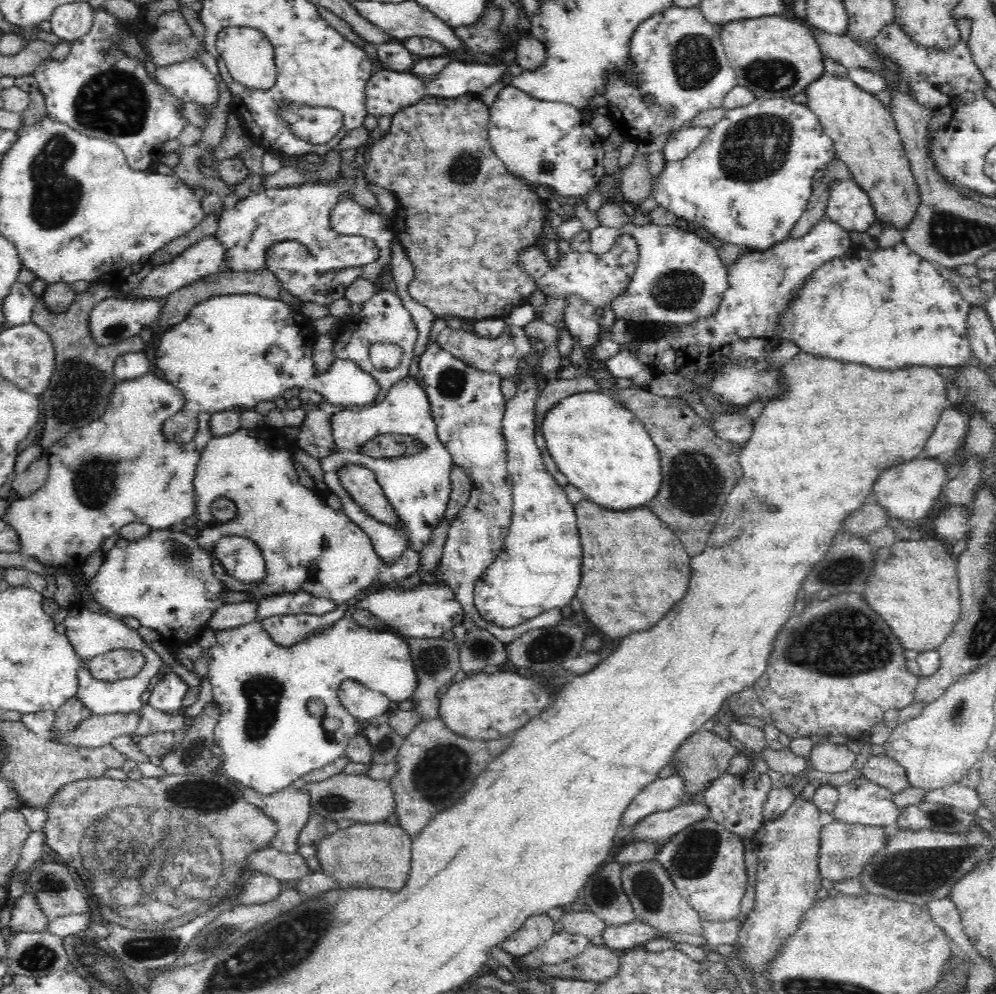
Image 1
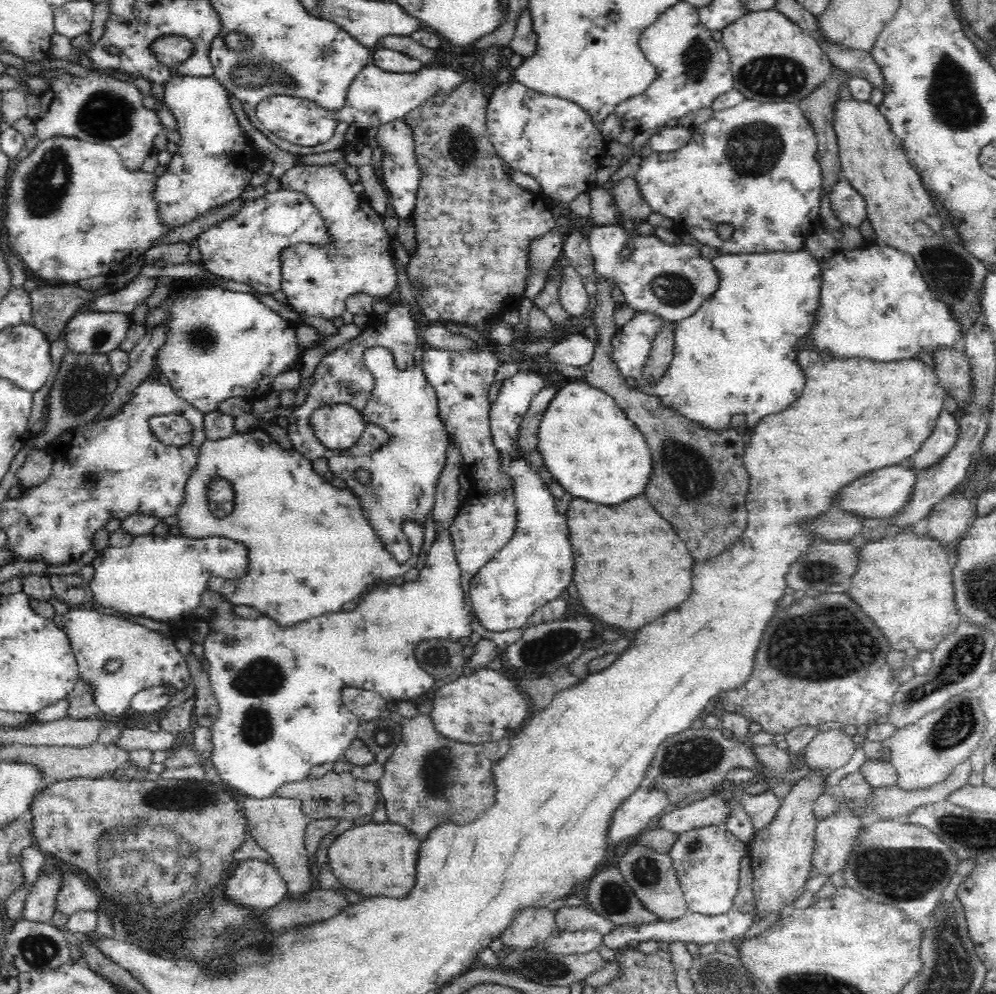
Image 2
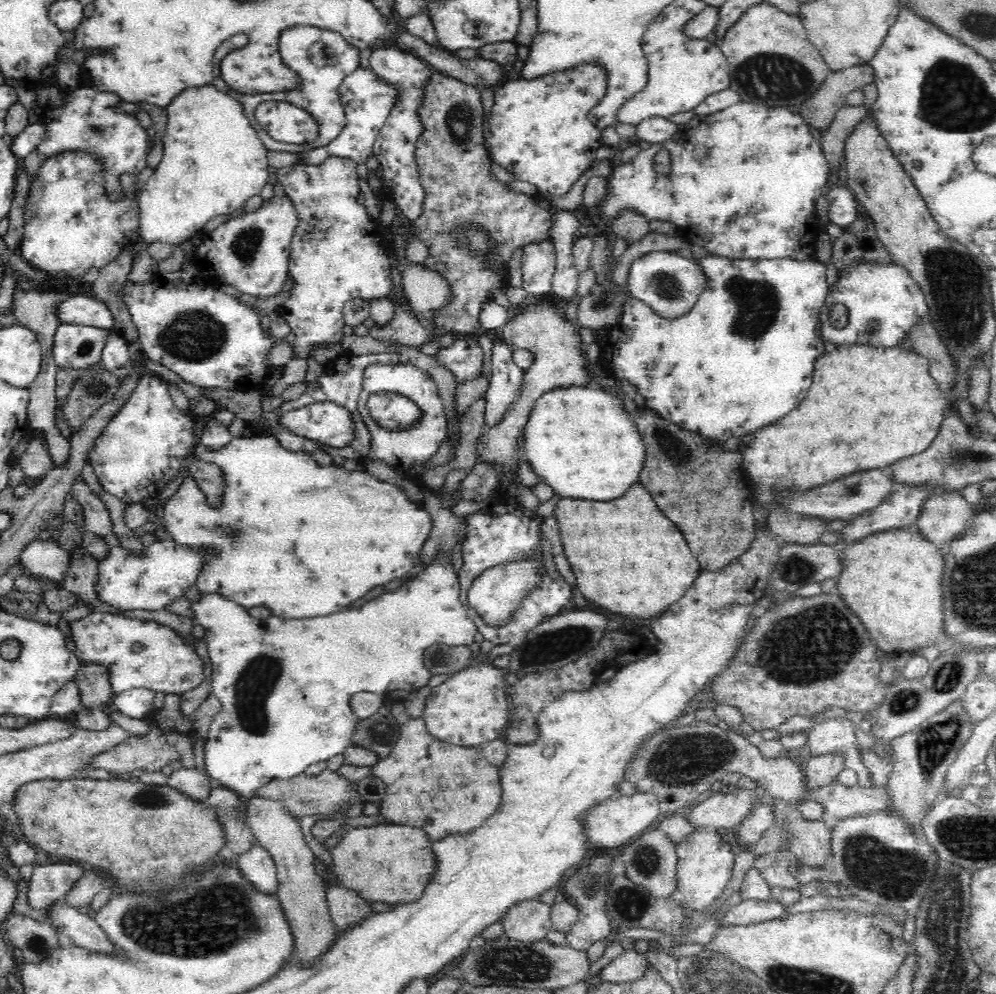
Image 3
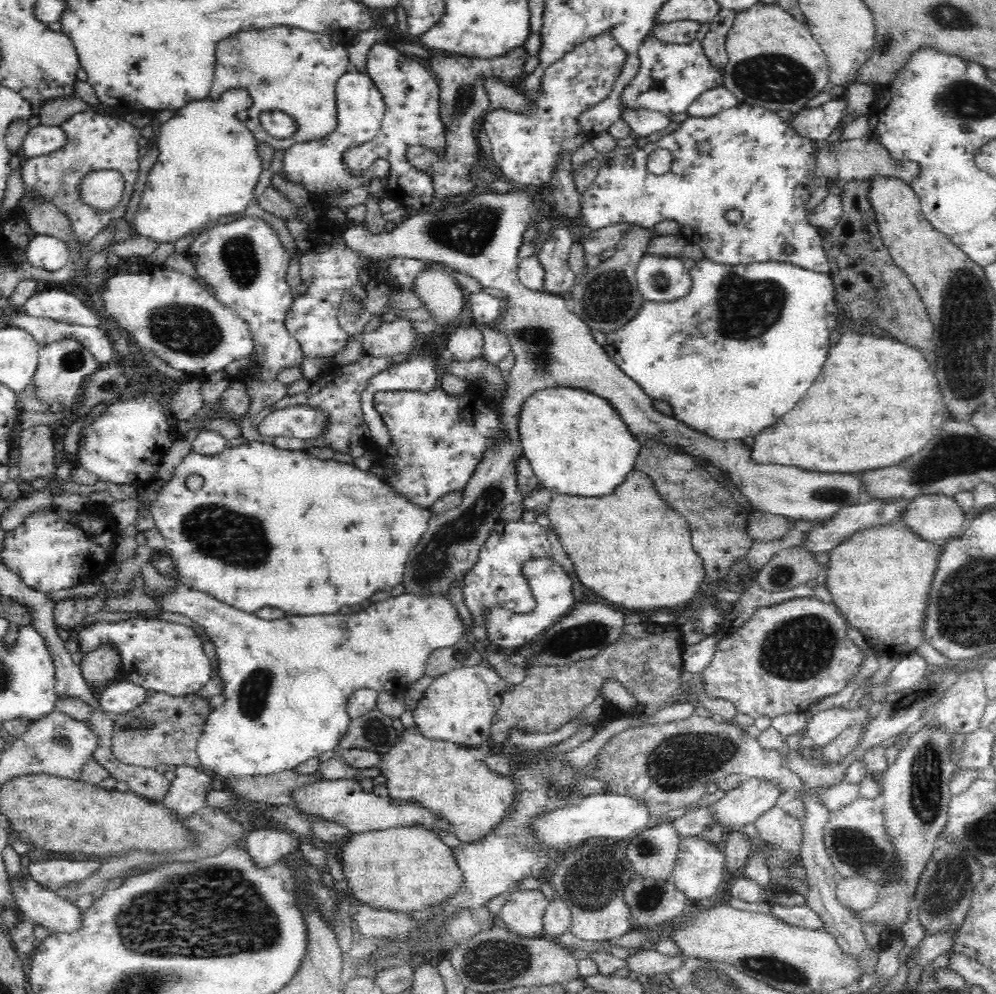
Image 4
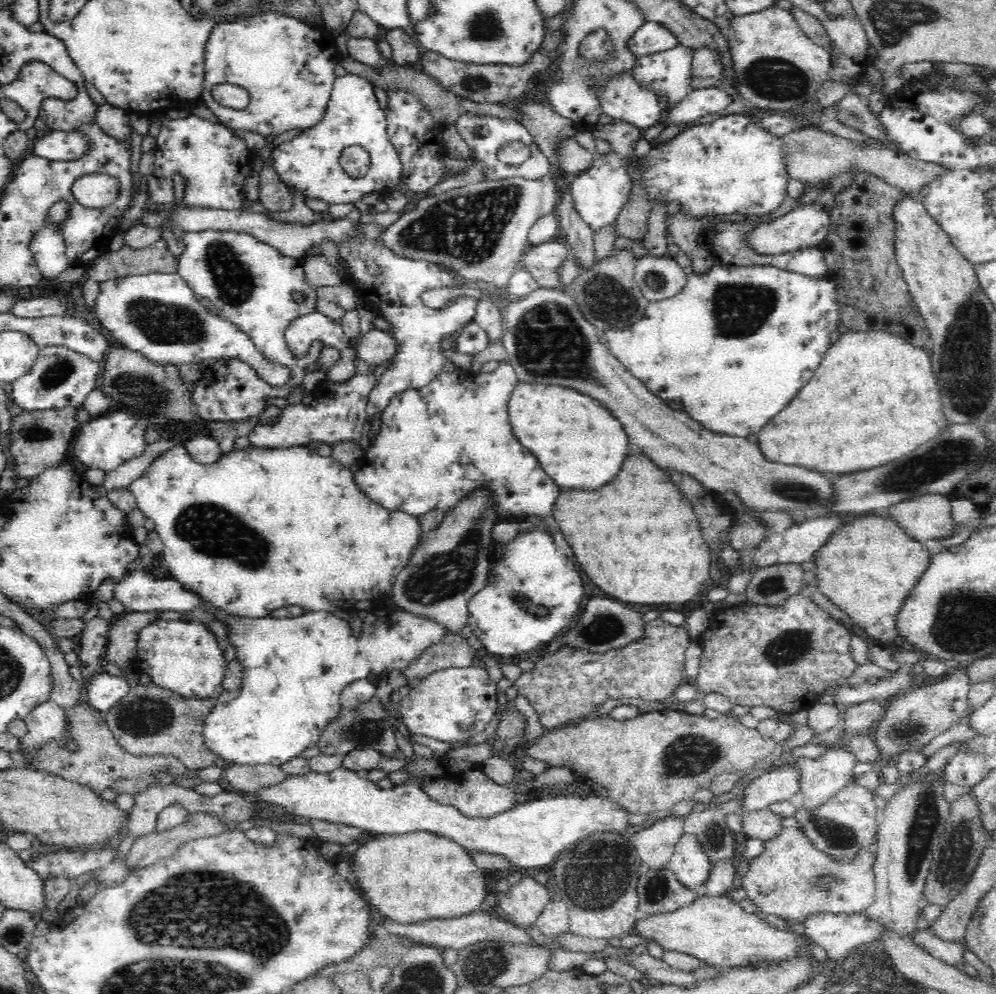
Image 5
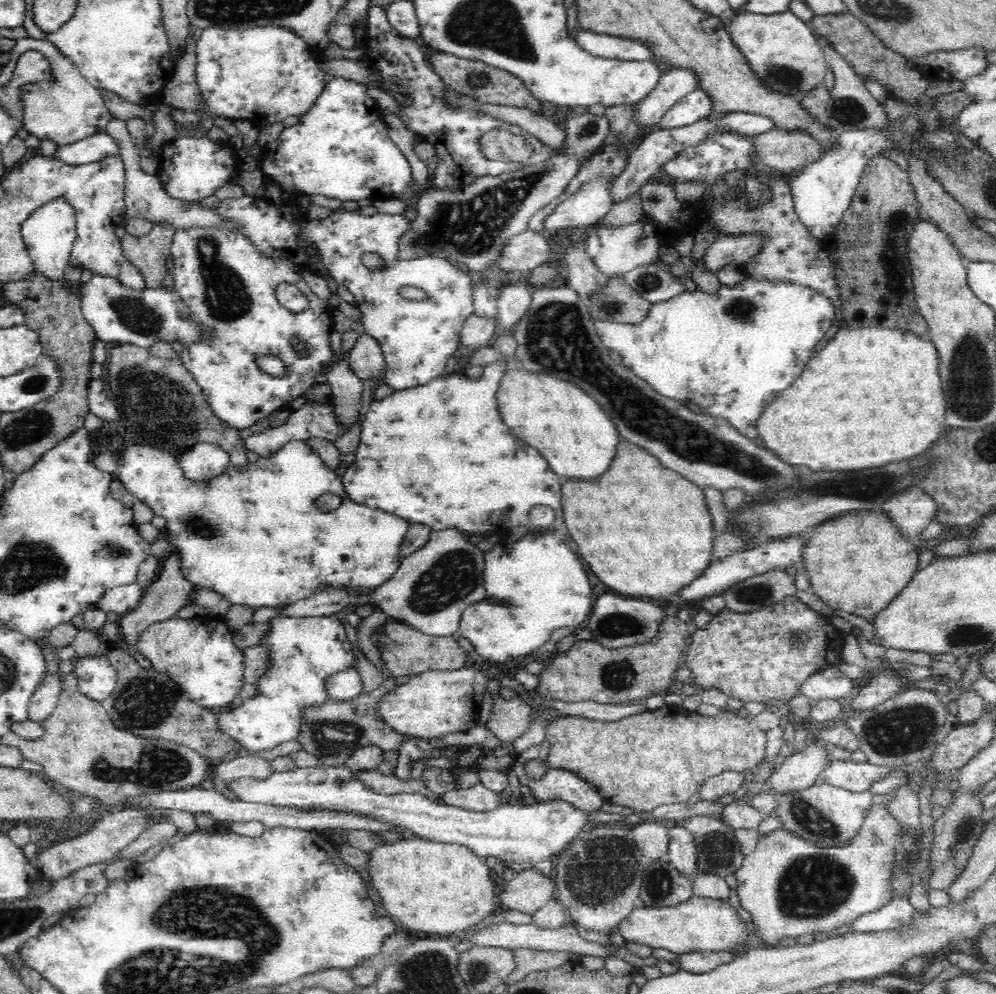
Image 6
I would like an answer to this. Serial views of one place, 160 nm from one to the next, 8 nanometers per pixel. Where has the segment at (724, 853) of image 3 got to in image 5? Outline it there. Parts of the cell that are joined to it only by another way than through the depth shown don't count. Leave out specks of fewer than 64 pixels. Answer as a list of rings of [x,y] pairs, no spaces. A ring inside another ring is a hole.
[[[684,833],[675,846],[668,868],[673,871],[680,884],[694,889],[704,885],[713,866],[697,837]]]

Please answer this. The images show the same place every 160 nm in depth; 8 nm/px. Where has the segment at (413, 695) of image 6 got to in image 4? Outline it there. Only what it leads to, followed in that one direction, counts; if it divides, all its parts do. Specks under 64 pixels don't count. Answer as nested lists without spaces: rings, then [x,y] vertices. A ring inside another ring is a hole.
[[[486,663],[464,666],[440,674],[425,690],[413,710],[415,726],[434,741],[448,741],[474,748],[485,747],[491,737],[493,720],[506,690],[506,681]]]

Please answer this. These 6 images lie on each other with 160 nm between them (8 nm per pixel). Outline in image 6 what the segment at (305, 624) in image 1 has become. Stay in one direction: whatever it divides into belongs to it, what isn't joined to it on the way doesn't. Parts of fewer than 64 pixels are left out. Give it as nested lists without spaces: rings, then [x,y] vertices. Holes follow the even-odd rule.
[[[304,440],[287,442],[278,452],[268,457],[260,457],[256,462],[246,463],[245,467],[236,467],[231,463],[225,468],[225,471],[222,471],[209,481],[192,481],[192,479],[186,477],[176,452],[172,454],[166,448],[154,448],[150,445],[133,444],[125,447],[125,451],[117,462],[118,479],[125,485],[130,494],[133,494],[140,502],[147,504],[154,511],[155,516],[161,516],[166,519],[162,536],[166,537],[169,544],[174,546],[174,551],[177,549],[182,574],[186,580],[189,580],[195,586],[196,590],[215,590],[230,604],[249,606],[255,611],[258,608],[262,608],[262,606],[264,608],[284,608],[298,602],[298,600],[302,600],[302,598],[312,596],[320,588],[345,588],[346,590],[353,590],[353,592],[358,592],[359,590],[359,594],[374,592],[378,586],[388,582],[400,566],[398,554],[400,554],[400,546],[404,542],[404,536],[408,532],[409,522],[394,514],[354,502],[345,490],[343,477],[336,474],[335,470],[326,467],[326,463],[324,463],[322,458]],[[327,492],[331,492],[341,498],[338,508],[329,513],[321,512],[316,506],[316,500]]]

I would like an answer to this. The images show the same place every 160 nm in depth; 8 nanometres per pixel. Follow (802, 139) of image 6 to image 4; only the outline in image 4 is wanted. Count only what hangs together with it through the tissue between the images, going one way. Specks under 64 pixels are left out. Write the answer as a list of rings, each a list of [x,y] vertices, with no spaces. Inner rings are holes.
[[[865,136],[861,139],[850,139],[849,141],[836,141],[829,143],[826,140],[816,141],[816,178],[825,176],[829,180],[838,179],[844,184],[852,180],[869,180],[873,174],[882,174],[888,177],[898,177],[910,184],[919,173],[919,164],[906,160],[898,162],[891,157],[889,150],[879,143],[874,136]]]

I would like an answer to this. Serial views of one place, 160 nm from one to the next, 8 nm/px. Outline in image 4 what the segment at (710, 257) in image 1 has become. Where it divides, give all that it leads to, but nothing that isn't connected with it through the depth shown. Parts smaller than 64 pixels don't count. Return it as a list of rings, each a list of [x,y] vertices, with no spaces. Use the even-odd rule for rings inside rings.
[[[646,254],[636,270],[637,287],[645,301],[675,302],[690,294],[692,278],[682,257]]]

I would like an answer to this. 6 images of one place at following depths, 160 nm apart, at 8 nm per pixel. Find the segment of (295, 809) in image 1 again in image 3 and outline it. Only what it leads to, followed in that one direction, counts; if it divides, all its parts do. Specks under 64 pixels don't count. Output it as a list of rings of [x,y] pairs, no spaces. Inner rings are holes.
[[[253,797],[246,800],[245,806],[246,823],[250,827],[251,833],[261,848],[270,853],[276,864],[277,897],[281,902],[283,913],[294,937],[293,958],[300,965],[309,965],[323,952],[329,950],[329,946],[338,935],[335,932],[327,903],[328,882],[316,873],[314,867],[316,857],[304,839],[300,818],[288,811],[284,807],[284,803],[268,798]]]

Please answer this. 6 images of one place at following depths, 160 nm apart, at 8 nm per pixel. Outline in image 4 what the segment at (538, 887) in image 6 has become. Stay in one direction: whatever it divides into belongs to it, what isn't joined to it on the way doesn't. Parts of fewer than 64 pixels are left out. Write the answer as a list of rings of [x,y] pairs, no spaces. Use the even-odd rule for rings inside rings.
[[[540,889],[510,892],[498,914],[498,924],[528,938],[540,937],[544,928],[543,916],[549,904]]]

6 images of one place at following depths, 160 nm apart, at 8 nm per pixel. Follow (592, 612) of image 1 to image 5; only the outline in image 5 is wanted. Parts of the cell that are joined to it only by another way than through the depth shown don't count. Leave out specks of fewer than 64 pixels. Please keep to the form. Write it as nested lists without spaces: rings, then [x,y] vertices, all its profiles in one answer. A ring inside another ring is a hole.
[[[631,449],[614,482],[598,490],[561,489],[553,508],[553,518],[574,550],[580,568],[608,596],[634,604],[684,604],[698,594],[702,582],[710,576],[711,548],[702,536],[691,502],[683,497],[667,472],[641,451]]]

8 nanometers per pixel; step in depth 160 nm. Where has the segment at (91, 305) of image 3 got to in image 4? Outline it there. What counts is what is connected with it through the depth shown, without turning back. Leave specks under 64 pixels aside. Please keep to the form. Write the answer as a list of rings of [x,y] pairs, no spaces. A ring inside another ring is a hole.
[[[50,288],[47,291],[35,293],[28,299],[24,306],[25,313],[29,316],[72,325],[102,326],[103,321],[100,320],[100,316],[70,292]]]

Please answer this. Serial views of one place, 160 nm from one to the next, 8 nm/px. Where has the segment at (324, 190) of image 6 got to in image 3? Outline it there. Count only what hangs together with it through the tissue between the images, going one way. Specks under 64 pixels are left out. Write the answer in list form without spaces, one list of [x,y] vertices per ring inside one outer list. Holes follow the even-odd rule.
[[[358,67],[342,81],[339,93],[345,110],[346,126],[326,146],[298,153],[300,155],[298,162],[319,165],[327,158],[342,157],[352,159],[356,164],[366,164],[368,157],[374,155],[373,144],[376,142],[379,130],[382,130],[394,104],[400,98],[398,89],[392,83],[384,82],[384,79],[376,75],[370,67]]]

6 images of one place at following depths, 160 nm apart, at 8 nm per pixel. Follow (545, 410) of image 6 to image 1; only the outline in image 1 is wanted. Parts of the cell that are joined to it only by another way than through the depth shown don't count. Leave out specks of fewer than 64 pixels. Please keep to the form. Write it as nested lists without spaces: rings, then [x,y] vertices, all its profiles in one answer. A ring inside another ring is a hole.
[[[580,392],[580,394],[572,394],[563,398],[551,408],[541,422],[541,430],[546,441],[547,449],[556,463],[558,470],[566,476],[568,483],[573,484],[582,492],[586,499],[599,504],[601,507],[608,508],[608,510],[616,511],[628,511],[633,508],[640,508],[640,506],[647,506],[648,502],[658,494],[660,490],[660,484],[662,482],[662,471],[660,468],[660,453],[658,453],[658,447],[654,444],[650,433],[646,430],[646,427],[642,424],[642,421],[638,420],[634,416],[634,413],[630,412],[618,399],[612,395],[604,392]]]

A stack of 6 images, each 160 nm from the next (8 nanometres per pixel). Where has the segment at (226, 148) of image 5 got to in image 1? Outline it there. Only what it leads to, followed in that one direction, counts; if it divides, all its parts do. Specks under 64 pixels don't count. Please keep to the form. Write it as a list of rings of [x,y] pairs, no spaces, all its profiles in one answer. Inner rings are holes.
[[[188,57],[163,67],[154,67],[154,78],[182,102],[204,105],[206,119],[214,112],[218,100],[218,85],[199,57]]]

